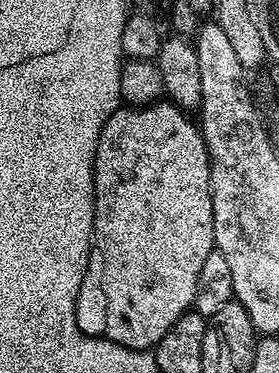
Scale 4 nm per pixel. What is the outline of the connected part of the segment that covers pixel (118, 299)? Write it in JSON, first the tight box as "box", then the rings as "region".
{"box":[93,99,214,350],"region":[[[162,99],[152,105],[140,107],[118,107],[107,119],[99,135],[99,147],[93,168],[93,194],[95,215],[93,216],[93,239],[96,256],[101,256],[101,277],[105,280],[105,329],[104,336],[128,349],[152,350],[171,331],[173,324],[190,312],[195,299],[195,287],[199,283],[199,271],[207,255],[214,249],[213,243],[213,196],[211,195],[211,171],[208,149],[198,122],[179,106]]]}

